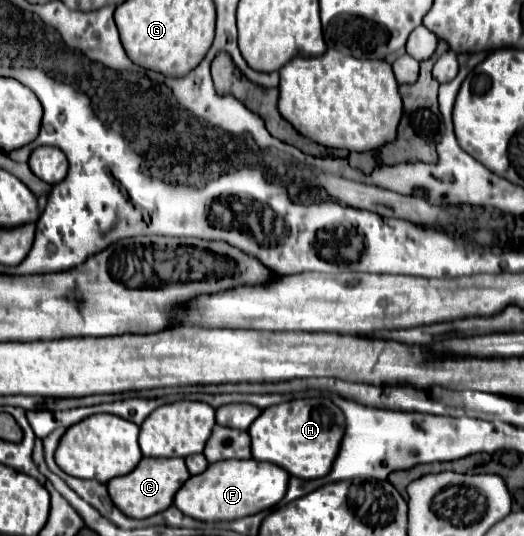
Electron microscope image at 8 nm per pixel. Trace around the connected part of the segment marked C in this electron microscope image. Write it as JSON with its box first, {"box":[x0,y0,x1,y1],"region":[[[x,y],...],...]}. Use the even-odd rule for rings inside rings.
{"box":[108,458,190,518],"region":[[[142,458],[140,464],[126,476],[118,476],[114,480],[110,480],[108,486],[108,494],[112,498],[112,502],[130,518],[150,518],[162,510],[166,510],[172,500],[174,494],[178,492],[178,488],[186,482],[186,478],[190,478],[190,474],[186,474],[186,464],[184,458]]]}

